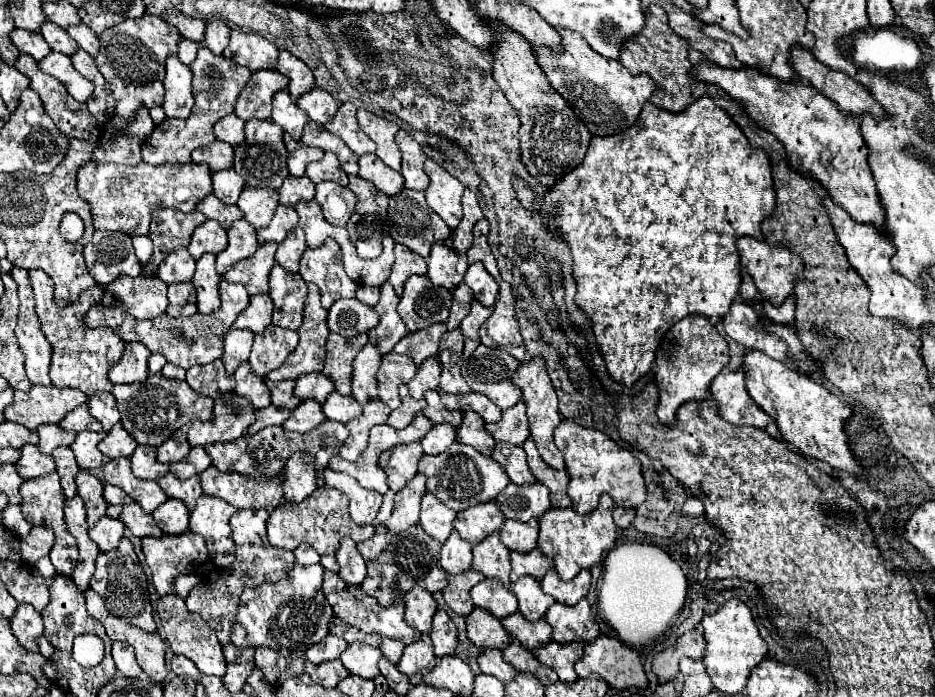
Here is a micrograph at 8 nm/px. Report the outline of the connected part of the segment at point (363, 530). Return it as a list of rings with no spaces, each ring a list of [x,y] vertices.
[[[323,486],[317,488],[309,498],[303,502],[281,502],[277,508],[271,510],[269,520],[267,520],[267,532],[269,532],[269,542],[277,548],[283,550],[295,550],[301,542],[309,542],[319,554],[335,554],[339,540],[343,536],[351,536],[355,542],[363,542],[373,536],[375,526],[373,524],[355,524],[349,516],[349,502],[341,490]]]

